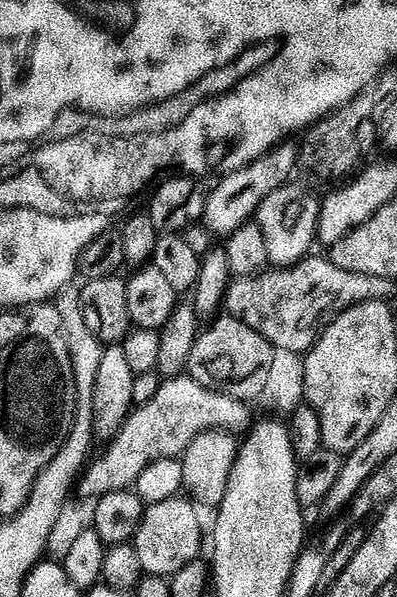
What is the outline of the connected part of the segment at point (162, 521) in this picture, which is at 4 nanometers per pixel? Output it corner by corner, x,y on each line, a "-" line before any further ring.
186,496
147,506
132,543
143,575
170,580
184,568
197,563
198,553
202,550
202,518
198,513
199,507

